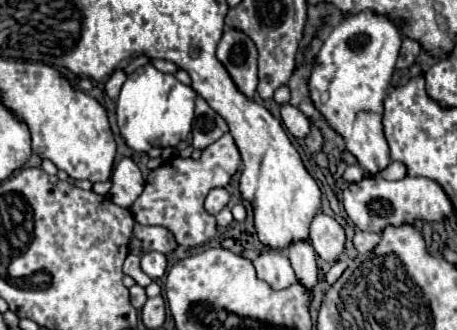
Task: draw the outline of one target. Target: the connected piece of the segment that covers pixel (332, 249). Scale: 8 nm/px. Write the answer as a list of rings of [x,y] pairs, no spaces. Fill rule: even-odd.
[[[319,212],[313,218],[309,240],[315,248],[315,252],[327,262],[335,262],[345,250],[345,230],[343,230],[343,226],[335,218],[331,218],[323,212]]]

